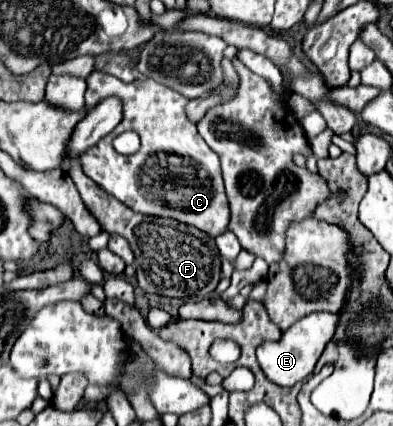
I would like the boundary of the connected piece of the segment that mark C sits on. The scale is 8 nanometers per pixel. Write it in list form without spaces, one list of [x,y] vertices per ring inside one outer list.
[[[92,72],[88,76],[86,104],[94,106],[112,94],[126,100],[126,118],[118,124],[116,136],[126,130],[134,130],[140,134],[142,146],[136,154],[124,156],[114,150],[112,136],[104,136],[98,144],[80,154],[84,174],[136,212],[174,218],[206,232],[212,238],[222,234],[226,230],[230,210],[220,164],[218,156],[210,152],[198,134],[196,124],[186,116],[188,98],[150,78],[124,84],[114,76],[102,76],[102,72]]]

